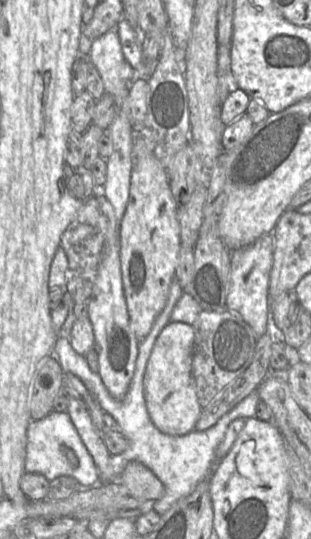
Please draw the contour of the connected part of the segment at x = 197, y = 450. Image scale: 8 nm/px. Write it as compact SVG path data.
M174 279L170 284L168 298L163 310L156 317L148 335L140 340L134 374L129 389L121 400L116 400L109 394L100 375L91 371L85 357L74 351L68 336L58 335L53 348L53 353L63 372L74 374L80 378L89 392L98 400L103 411L112 415L118 425L117 428L128 440L129 445L125 452L119 455L111 455L110 457L110 464L115 478L119 478L128 462L139 461L147 466L163 483L165 493L153 503L153 509L159 515L164 514L180 498L191 494L201 481L207 478L210 479L217 462L216 449L222 441L228 425L237 418L247 419L255 417L256 408L260 401L257 392L254 391L232 410L223 415L214 426L204 431L193 430L185 435L173 436L164 434L152 423L144 397L145 369L155 340L161 330L170 322L172 310L182 293L183 289Z

